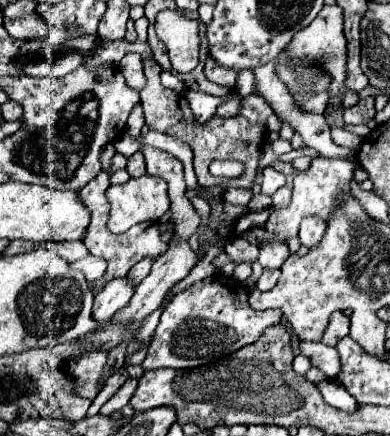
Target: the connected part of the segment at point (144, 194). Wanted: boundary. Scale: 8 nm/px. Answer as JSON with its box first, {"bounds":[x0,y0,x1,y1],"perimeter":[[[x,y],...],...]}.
{"bounds":[108,176,168,234],"perimeter":[[[140,176],[140,178],[130,178],[126,184],[120,186],[110,186],[108,188],[108,202],[112,206],[110,210],[110,220],[108,220],[108,230],[114,234],[126,232],[134,224],[140,222],[156,222],[168,212],[168,192],[164,180],[158,180],[156,176]]]}

